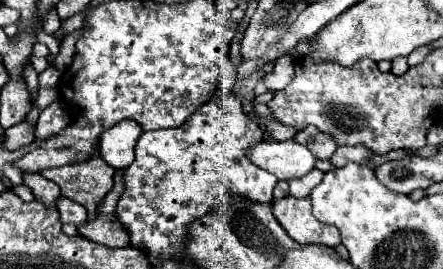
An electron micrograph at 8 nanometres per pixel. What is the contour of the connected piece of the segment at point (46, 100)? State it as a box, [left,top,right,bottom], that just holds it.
[35,88,58,110]

